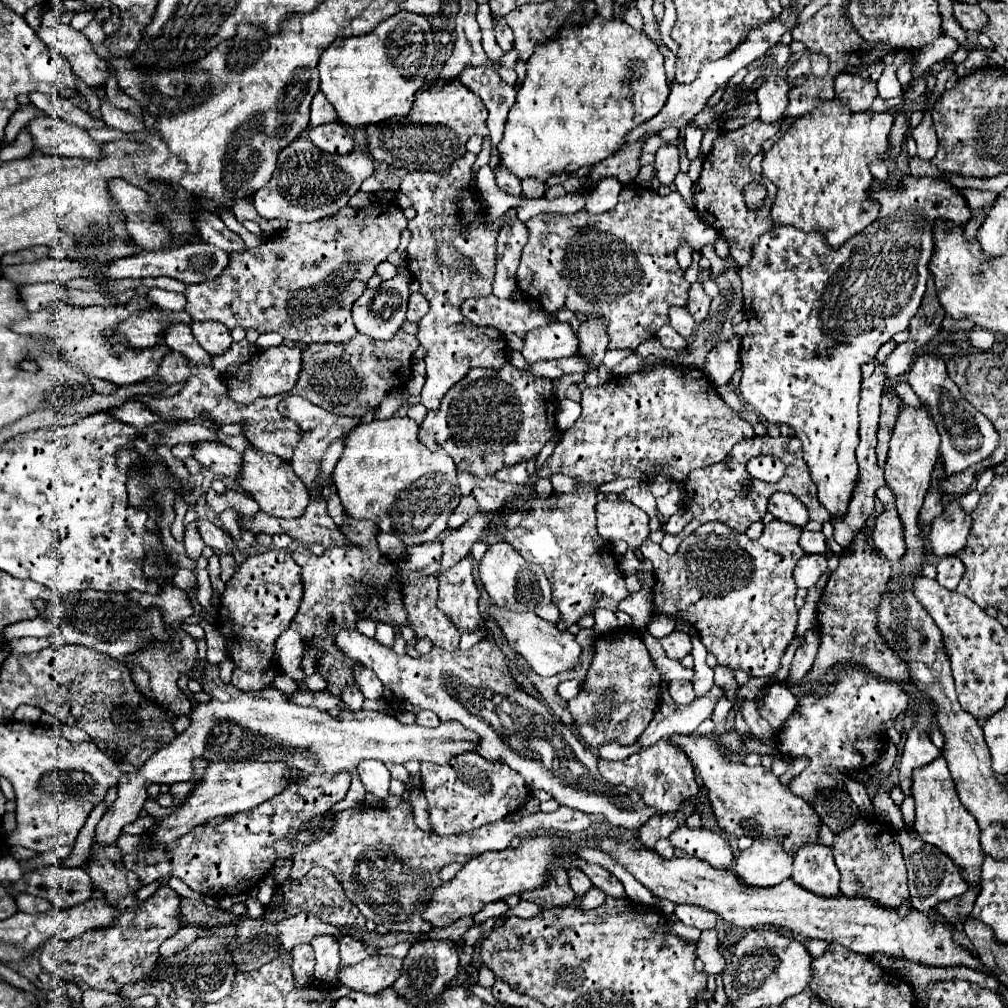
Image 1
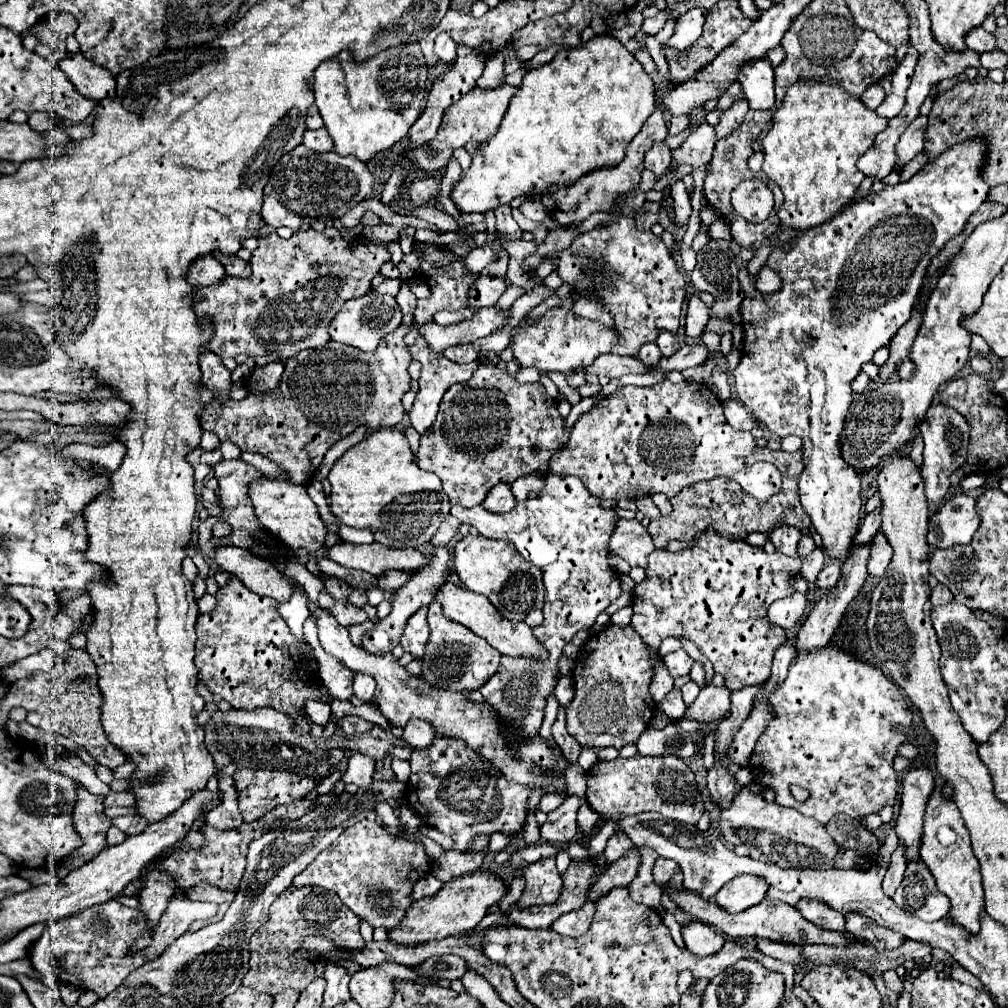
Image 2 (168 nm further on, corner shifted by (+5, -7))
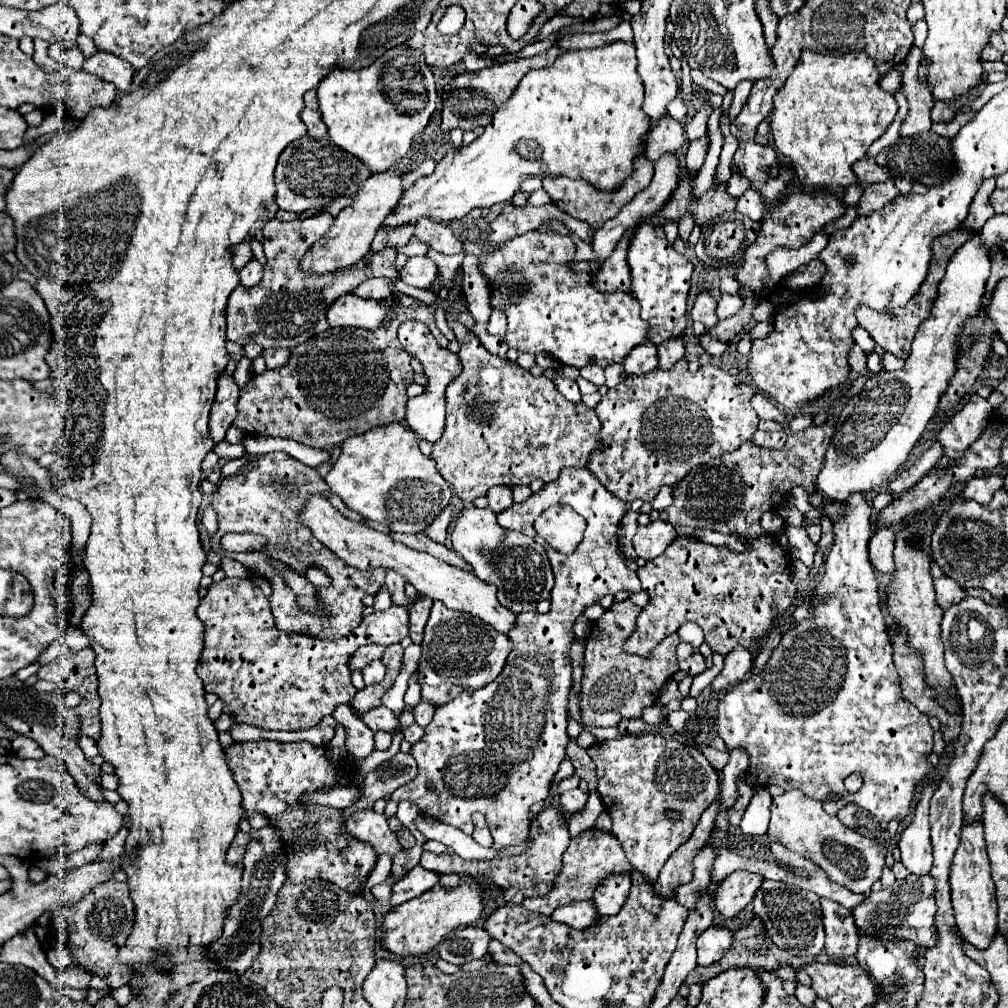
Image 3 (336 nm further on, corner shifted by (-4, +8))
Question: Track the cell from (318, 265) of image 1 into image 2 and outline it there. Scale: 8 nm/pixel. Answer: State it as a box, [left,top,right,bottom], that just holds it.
[195,228,391,358]

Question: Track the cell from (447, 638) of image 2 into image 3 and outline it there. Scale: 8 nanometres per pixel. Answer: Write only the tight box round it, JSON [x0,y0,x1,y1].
[418,601,512,705]

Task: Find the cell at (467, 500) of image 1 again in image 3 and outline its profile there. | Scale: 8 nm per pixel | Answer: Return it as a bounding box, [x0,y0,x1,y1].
[426,505,454,543]

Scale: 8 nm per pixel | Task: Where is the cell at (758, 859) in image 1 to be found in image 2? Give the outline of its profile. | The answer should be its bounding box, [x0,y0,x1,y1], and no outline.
[715,876,767,914]

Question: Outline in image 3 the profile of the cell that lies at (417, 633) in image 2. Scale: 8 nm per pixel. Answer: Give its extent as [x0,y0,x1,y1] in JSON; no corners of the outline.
[410,597,434,643]

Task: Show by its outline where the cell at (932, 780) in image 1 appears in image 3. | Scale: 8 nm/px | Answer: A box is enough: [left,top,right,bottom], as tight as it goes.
[950,821,998,949]

